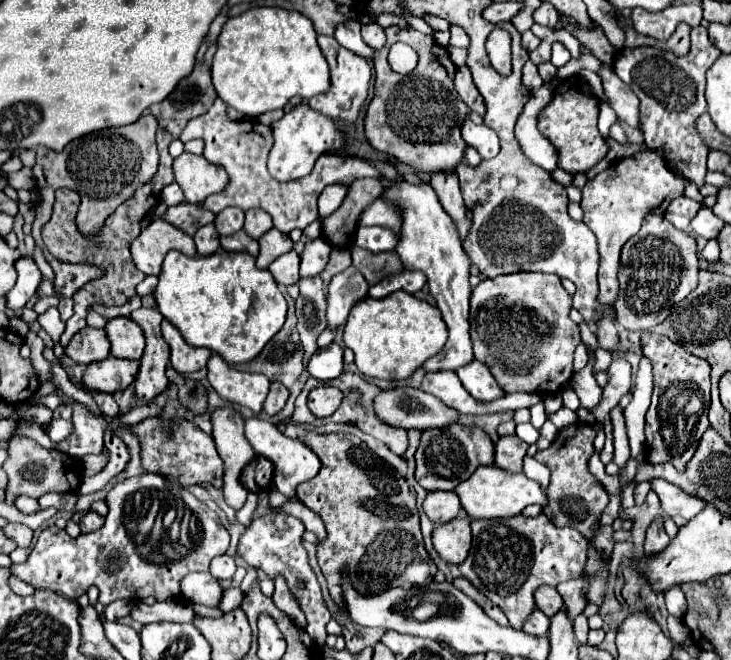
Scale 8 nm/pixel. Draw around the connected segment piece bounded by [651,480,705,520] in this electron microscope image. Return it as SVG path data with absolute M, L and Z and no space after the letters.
M651 480L651 486L661 500L661 510L665 516L683 516L689 520L705 508L703 500L697 500L697 496L685 496L681 488L665 480Z

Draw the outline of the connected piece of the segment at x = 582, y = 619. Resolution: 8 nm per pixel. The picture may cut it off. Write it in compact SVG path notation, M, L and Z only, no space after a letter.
M579 614L573 621L574 634L579 644L587 643L589 632L588 618L583 614Z

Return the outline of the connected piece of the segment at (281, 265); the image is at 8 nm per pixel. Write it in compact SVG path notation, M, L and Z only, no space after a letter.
M295 250L279 256L269 264L269 272L275 276L279 284L297 284L299 282L299 254Z

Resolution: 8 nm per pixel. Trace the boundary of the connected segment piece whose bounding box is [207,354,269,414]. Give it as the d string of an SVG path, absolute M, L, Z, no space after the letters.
M213 354L207 362L207 380L221 398L247 406L255 414L261 412L269 392L267 376L239 372L225 364L219 354Z

